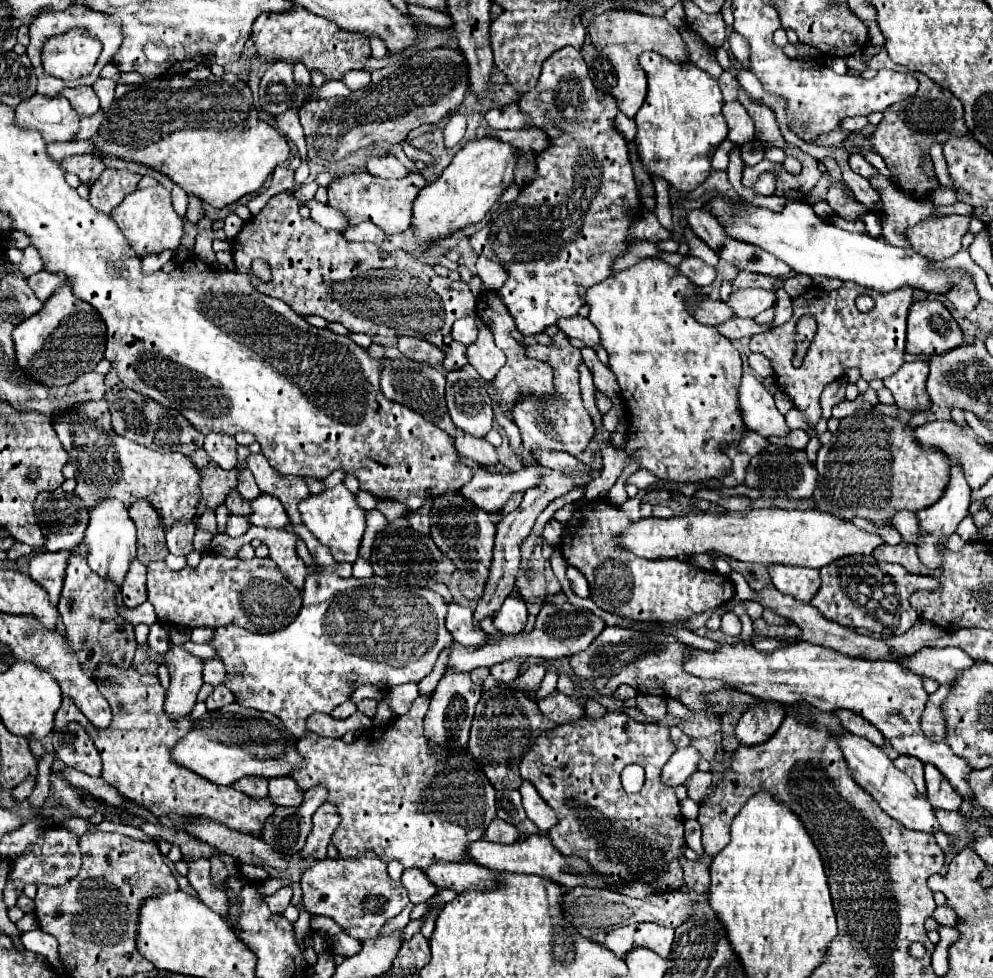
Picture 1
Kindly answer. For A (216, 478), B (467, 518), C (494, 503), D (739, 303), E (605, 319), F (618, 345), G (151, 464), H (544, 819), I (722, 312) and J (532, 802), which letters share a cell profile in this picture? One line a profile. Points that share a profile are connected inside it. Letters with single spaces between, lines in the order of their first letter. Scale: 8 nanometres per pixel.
A
B
C
D
E F
G
H J
I

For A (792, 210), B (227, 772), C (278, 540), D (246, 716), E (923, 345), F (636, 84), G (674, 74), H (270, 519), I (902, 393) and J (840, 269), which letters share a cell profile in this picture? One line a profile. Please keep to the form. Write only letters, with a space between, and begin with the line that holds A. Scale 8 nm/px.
A J
B D
C
E
F
G
H
I

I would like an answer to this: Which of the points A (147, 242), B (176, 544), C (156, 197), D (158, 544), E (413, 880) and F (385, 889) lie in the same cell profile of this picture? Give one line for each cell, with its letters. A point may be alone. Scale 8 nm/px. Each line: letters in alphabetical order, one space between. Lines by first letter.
A C
B
D
E
F

